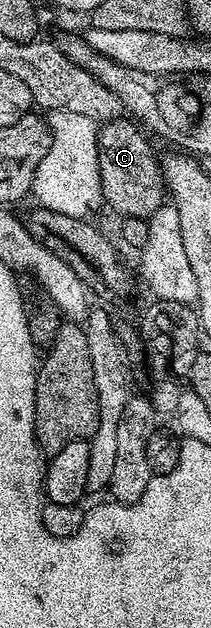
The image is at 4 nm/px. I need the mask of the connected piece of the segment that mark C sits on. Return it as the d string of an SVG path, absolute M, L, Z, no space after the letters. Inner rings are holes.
M123 119L106 121L99 130L99 181L103 204L111 207L119 218L146 220L165 202L163 165L147 141L148 133L134 119Z

